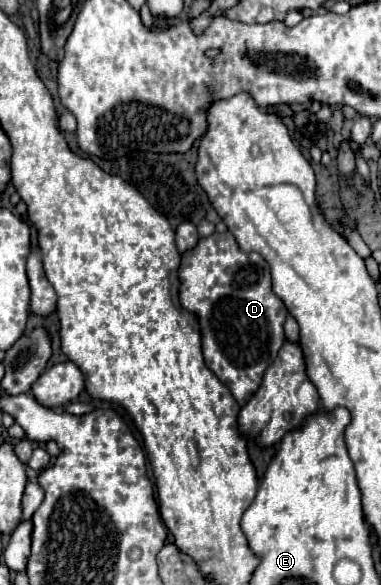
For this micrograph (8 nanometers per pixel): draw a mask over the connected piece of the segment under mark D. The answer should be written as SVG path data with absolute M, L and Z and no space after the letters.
M229 231L213 233L205 239L199 239L193 251L183 253L179 279L181 279L181 289L179 289L181 305L187 311L195 313L201 323L203 355L207 367L221 379L221 383L225 383L231 389L237 403L245 405L261 385L265 369L277 357L277 351L285 341L283 323L287 317L287 309L271 289L271 273L267 261L259 253L241 251L239 245L235 243L235 237Z

